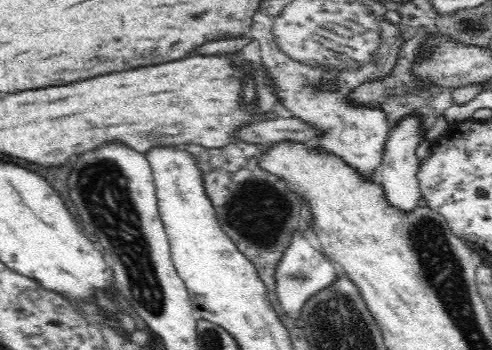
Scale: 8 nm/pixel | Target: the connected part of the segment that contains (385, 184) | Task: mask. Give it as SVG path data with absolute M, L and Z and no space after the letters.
M416 113L404 115L395 125L389 128L383 153L381 154L381 163L375 170L377 180L383 188L387 202L406 213L406 210L412 211L416 206L420 206L424 201L419 189L419 182L416 176L420 166L420 160L416 157L416 147L424 138L422 129L420 129L420 119Z

